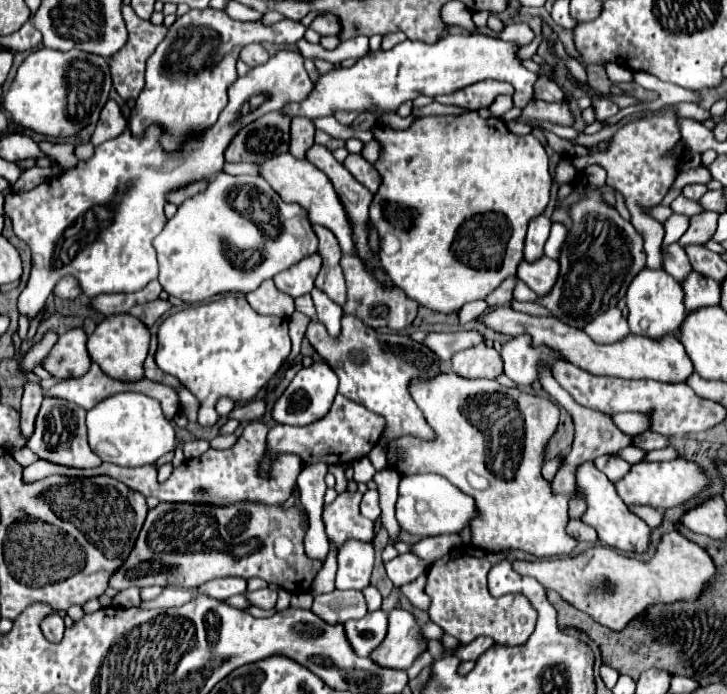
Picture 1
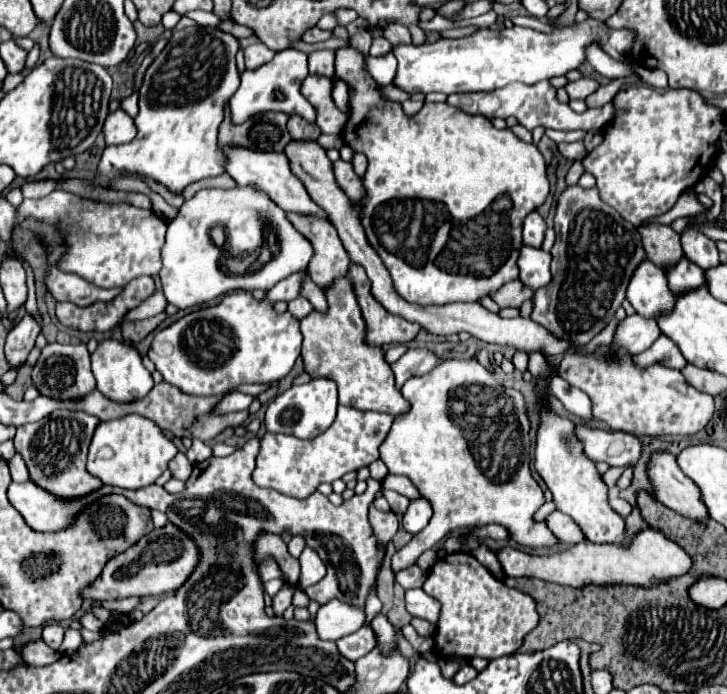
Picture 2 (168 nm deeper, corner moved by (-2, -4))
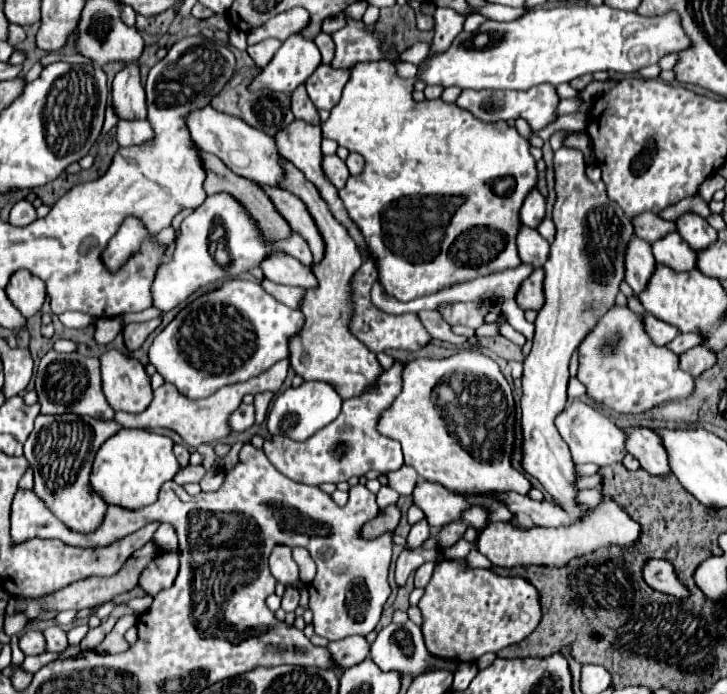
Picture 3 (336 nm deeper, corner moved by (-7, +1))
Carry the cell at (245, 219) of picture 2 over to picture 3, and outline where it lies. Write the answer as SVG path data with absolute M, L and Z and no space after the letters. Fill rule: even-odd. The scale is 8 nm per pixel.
M218 192L208 196L204 204L200 204L190 216L186 216L180 226L180 236L176 240L172 260L162 264L156 272L156 280L152 284L154 306L162 312L168 312L182 304L202 286L228 280L246 274L252 268L258 268L262 260L272 252L284 252L306 266L312 264L308 242L298 232L290 232L290 236L282 240L272 240L258 228L258 222L248 214L250 212L232 194ZM226 248L230 258L226 256Z

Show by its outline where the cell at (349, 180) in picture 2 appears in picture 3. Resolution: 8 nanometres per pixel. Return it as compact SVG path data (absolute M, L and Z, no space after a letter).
M336 154L332 156L324 156L322 160L322 168L326 172L326 176L330 178L330 182L340 190L344 188L346 180L348 180L348 166L344 160L340 160Z

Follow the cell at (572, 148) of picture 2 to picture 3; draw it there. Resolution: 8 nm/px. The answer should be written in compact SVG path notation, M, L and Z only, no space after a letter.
M566 148L554 152L554 170L556 170L556 204L554 204L554 224L556 224L556 238L550 244L550 260L544 264L544 306L538 310L536 316L536 336L532 344L532 352L524 360L524 376L522 376L522 432L524 432L524 458L522 466L528 474L540 480L550 496L574 518L580 522L588 506L576 500L578 488L576 482L580 480L576 474L576 464L572 462L568 444L562 440L554 426L554 418L564 410L566 404L566 386L568 386L568 362L574 350L582 344L582 340L590 334L590 330L598 324L598 320L616 304L616 296L620 292L620 282L624 280L624 258L630 240L634 238L632 220L626 218L622 208L606 196L602 180L592 182L584 174L584 154L578 148Z

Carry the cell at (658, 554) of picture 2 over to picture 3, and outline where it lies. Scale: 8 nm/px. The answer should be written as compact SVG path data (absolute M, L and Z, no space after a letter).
M604 500L600 506L582 520L582 524L570 524L562 528L530 528L522 530L506 522L492 522L478 540L478 550L494 564L502 568L514 568L514 566L528 566L528 564L540 564L540 566L564 566L574 558L580 558L584 554L590 554L598 548L608 548L612 544L620 548L628 548L632 544L638 544L642 536L642 526L632 520L614 500Z

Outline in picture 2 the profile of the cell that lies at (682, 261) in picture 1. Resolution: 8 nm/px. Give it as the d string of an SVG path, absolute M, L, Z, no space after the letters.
M645 223L639 229L643 249L647 253L647 259L651 259L655 265L675 265L683 257L683 249L679 243L679 233L675 233L669 225L661 223Z

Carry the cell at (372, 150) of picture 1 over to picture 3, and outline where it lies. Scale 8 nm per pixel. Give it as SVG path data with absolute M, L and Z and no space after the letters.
M352 152L352 154L348 156L346 164L348 164L348 170L350 170L352 176L356 176L356 174L360 174L360 172L364 170L364 158L362 158L360 154L356 154L356 152Z

